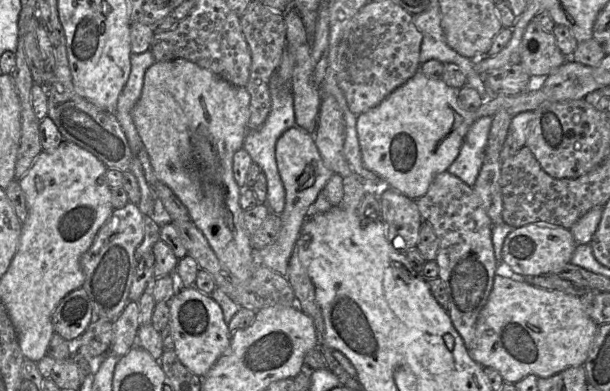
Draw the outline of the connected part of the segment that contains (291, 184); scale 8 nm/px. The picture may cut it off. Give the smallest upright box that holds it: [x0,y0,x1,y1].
[252,126,334,277]

